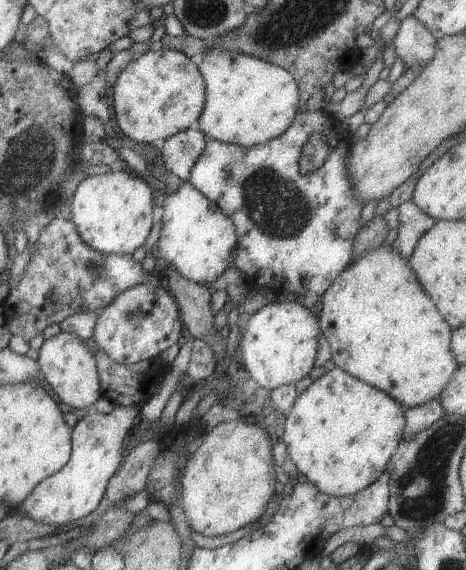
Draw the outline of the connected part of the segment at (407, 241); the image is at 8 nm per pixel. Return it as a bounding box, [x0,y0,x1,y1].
[392,200,437,259]

